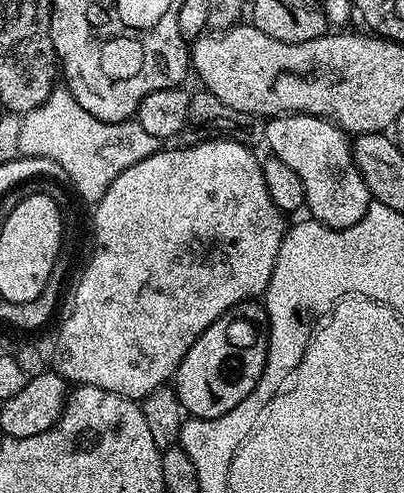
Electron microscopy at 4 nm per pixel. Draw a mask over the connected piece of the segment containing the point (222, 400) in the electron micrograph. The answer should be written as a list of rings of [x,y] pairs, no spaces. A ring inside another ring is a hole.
[[[246,300],[234,305],[196,339],[178,366],[174,389],[183,411],[197,420],[209,420],[234,410],[262,378],[267,353],[268,315],[263,303]]]

